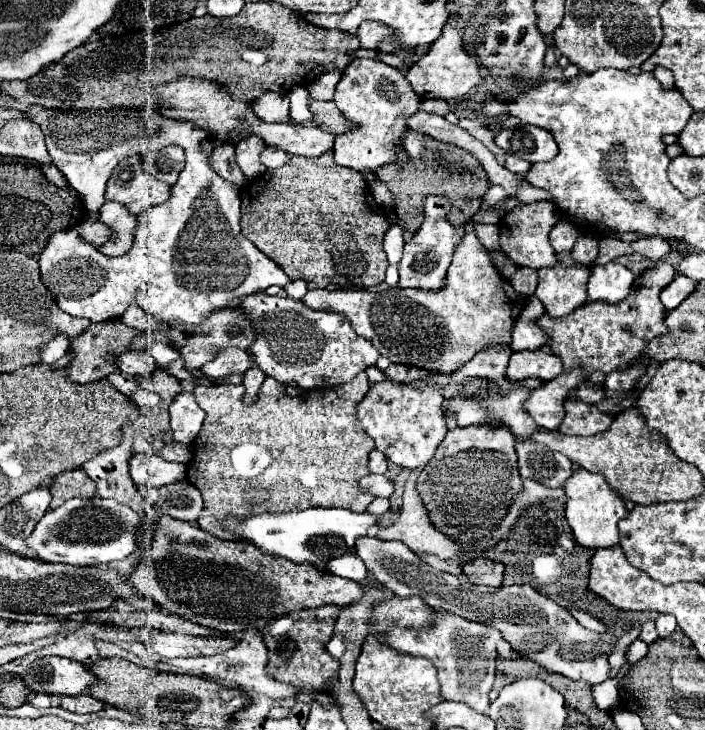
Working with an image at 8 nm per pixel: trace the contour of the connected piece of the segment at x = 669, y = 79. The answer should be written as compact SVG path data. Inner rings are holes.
M655 66L655 68L653 68L653 76L661 82L661 86L665 86L665 88L675 88L675 86L673 86L673 74L671 74L671 70L667 70L667 68L663 68L663 66Z

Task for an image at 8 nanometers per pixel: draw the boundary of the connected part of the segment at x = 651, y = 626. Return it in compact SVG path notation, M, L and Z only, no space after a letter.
M645 622L643 624L643 630L641 630L641 634L639 634L639 640L643 640L645 644L651 644L651 642L655 642L657 640L657 630L655 630L655 622Z

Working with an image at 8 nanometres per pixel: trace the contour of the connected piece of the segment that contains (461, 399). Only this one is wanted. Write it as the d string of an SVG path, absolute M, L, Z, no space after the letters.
M507 380L511 384L509 390L501 390L501 388L489 388L487 394L483 396L453 396L449 400L449 406L445 410L447 418L455 418L457 426L475 426L475 424L495 424L499 422L501 426L507 426L511 430L511 434L517 440L529 440L535 432L539 432L541 428L537 426L537 422L529 416L529 412L523 408L523 404L527 402L525 398L531 396L533 388L525 386L521 380Z

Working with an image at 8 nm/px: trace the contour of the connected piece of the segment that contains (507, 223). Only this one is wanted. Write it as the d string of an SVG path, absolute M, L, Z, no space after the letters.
M535 202L535 204L521 204L519 210L509 212L499 222L501 232L501 250L509 256L517 266L531 266L539 268L553 268L559 262L555 250L549 244L549 230L559 220L559 210L551 202Z

